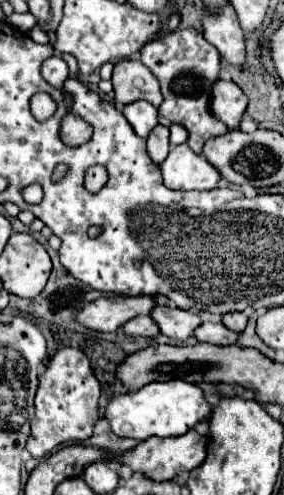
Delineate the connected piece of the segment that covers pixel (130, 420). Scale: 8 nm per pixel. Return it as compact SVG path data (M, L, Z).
M172 379L172 381L164 381L164 383L160 383L160 381L148 383L134 393L114 395L106 405L104 419L110 423L110 429L118 437L130 437L136 441L144 441L152 435L158 435L158 437L184 435L198 421L206 419L210 415L210 411L212 411L212 407L206 403L204 393L198 385Z

